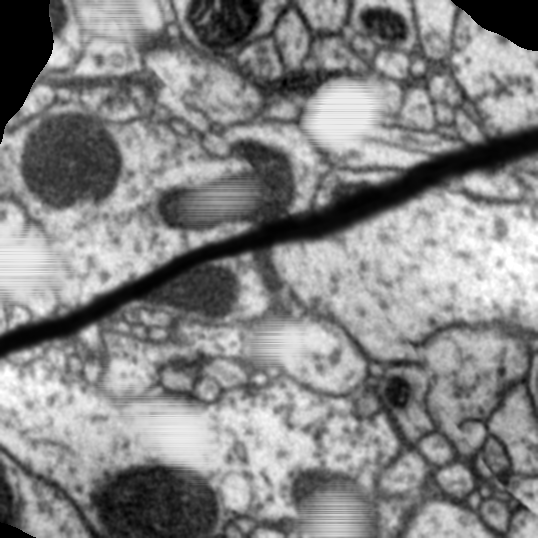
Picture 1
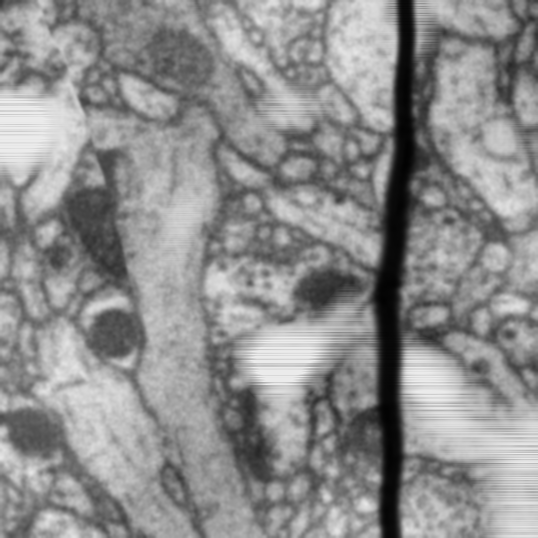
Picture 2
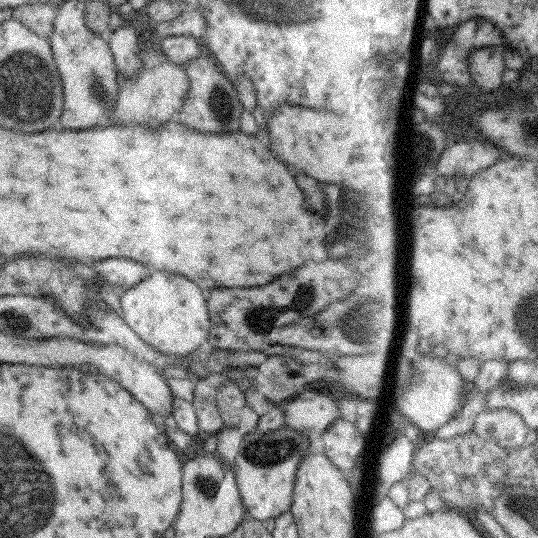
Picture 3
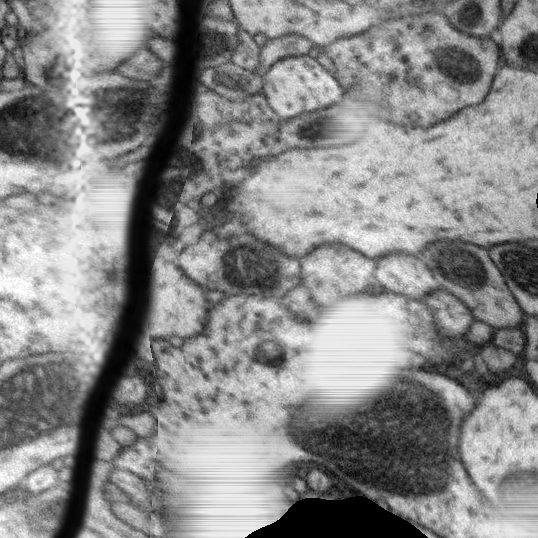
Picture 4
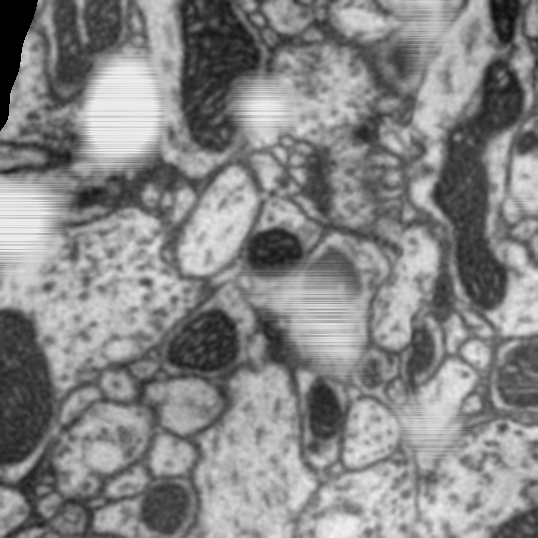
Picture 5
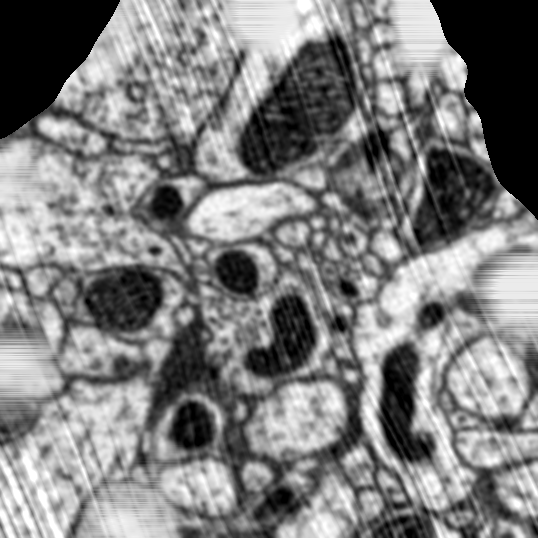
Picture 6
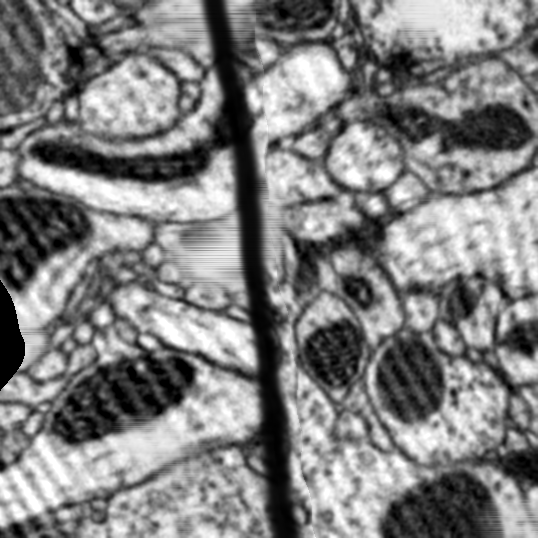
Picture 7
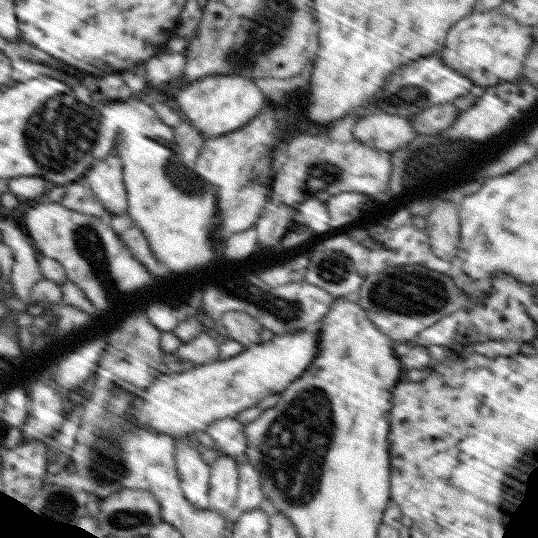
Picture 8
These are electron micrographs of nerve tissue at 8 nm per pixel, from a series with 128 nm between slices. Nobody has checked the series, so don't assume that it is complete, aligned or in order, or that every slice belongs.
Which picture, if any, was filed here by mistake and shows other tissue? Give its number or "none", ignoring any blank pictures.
2

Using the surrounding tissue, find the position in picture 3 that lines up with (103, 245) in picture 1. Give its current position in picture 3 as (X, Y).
(506, 239)

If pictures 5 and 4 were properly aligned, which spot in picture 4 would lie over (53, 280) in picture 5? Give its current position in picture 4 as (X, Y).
(261, 418)

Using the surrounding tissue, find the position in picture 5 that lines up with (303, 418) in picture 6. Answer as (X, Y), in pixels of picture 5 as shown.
(392, 324)

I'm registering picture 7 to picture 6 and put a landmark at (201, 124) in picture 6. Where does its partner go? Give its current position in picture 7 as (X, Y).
(202, 448)

